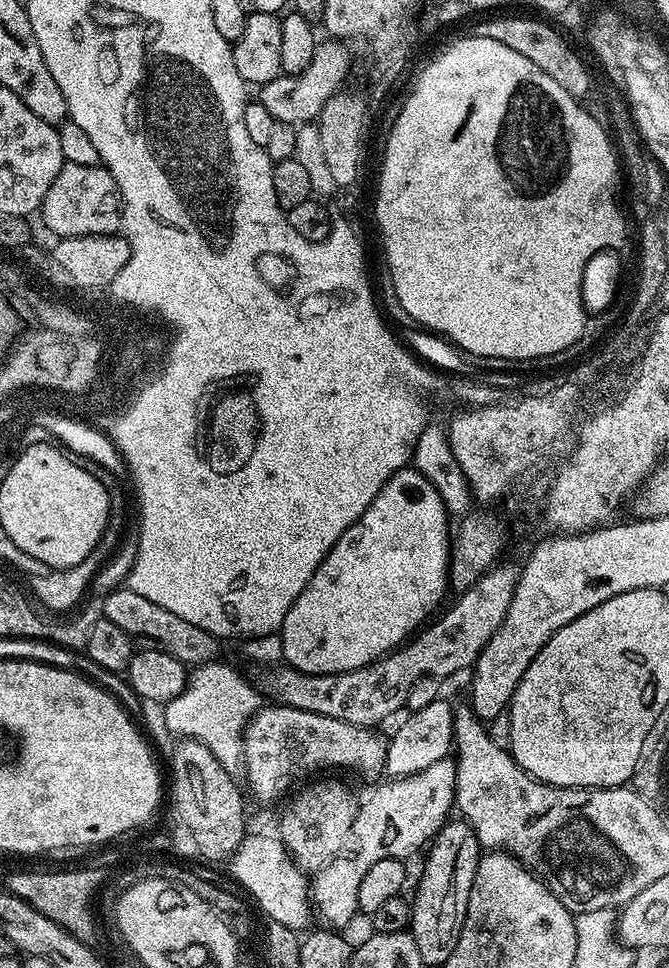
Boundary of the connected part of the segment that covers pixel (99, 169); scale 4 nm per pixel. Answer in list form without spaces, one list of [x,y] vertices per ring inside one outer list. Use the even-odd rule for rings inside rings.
[[[64,163],[58,178],[50,182],[46,198],[40,203],[39,215],[53,232],[53,237],[65,236],[115,236],[122,228],[120,191],[114,178],[103,166],[78,166]]]

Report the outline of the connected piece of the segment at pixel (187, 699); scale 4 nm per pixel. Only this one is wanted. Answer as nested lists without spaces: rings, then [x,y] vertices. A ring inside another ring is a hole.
[[[199,665],[187,677],[182,694],[163,705],[164,724],[176,738],[197,740],[209,748],[221,765],[234,770],[244,755],[244,732],[249,720],[257,713],[253,708],[216,708],[216,668]]]

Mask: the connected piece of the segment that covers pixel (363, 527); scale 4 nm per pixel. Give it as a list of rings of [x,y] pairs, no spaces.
[[[412,466],[394,473],[386,486],[378,490],[368,509],[334,542],[318,570],[314,570],[314,578],[306,582],[306,590],[290,606],[278,633],[284,643],[283,659],[287,667],[306,674],[349,672],[387,656],[404,644],[437,611],[444,592],[449,591],[448,523],[450,517],[442,498],[424,475]]]

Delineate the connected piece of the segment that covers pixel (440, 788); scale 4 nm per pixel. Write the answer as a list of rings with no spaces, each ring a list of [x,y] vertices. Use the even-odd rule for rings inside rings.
[[[449,758],[434,762],[434,766],[426,766],[426,770],[418,770],[418,774],[401,776],[399,778],[385,779],[385,784],[380,784],[368,797],[363,797],[362,803],[357,810],[354,818],[351,839],[357,840],[360,852],[353,861],[342,861],[324,873],[321,869],[314,872],[310,880],[310,900],[320,911],[323,922],[329,929],[344,930],[344,927],[358,916],[358,886],[362,878],[366,875],[366,870],[374,866],[374,862],[382,862],[382,858],[398,858],[407,861],[408,857],[419,853],[420,846],[425,842],[431,841],[436,833],[444,827],[453,811],[456,799],[456,761]]]

